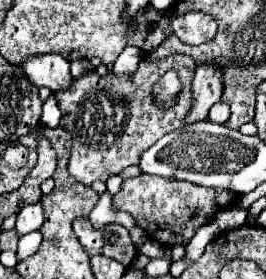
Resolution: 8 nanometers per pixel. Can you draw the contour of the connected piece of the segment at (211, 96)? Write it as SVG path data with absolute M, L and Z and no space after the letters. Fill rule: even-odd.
M198 66L192 80L192 108L184 118L184 124L194 124L204 120L208 110L220 100L222 94L222 74L218 66Z

